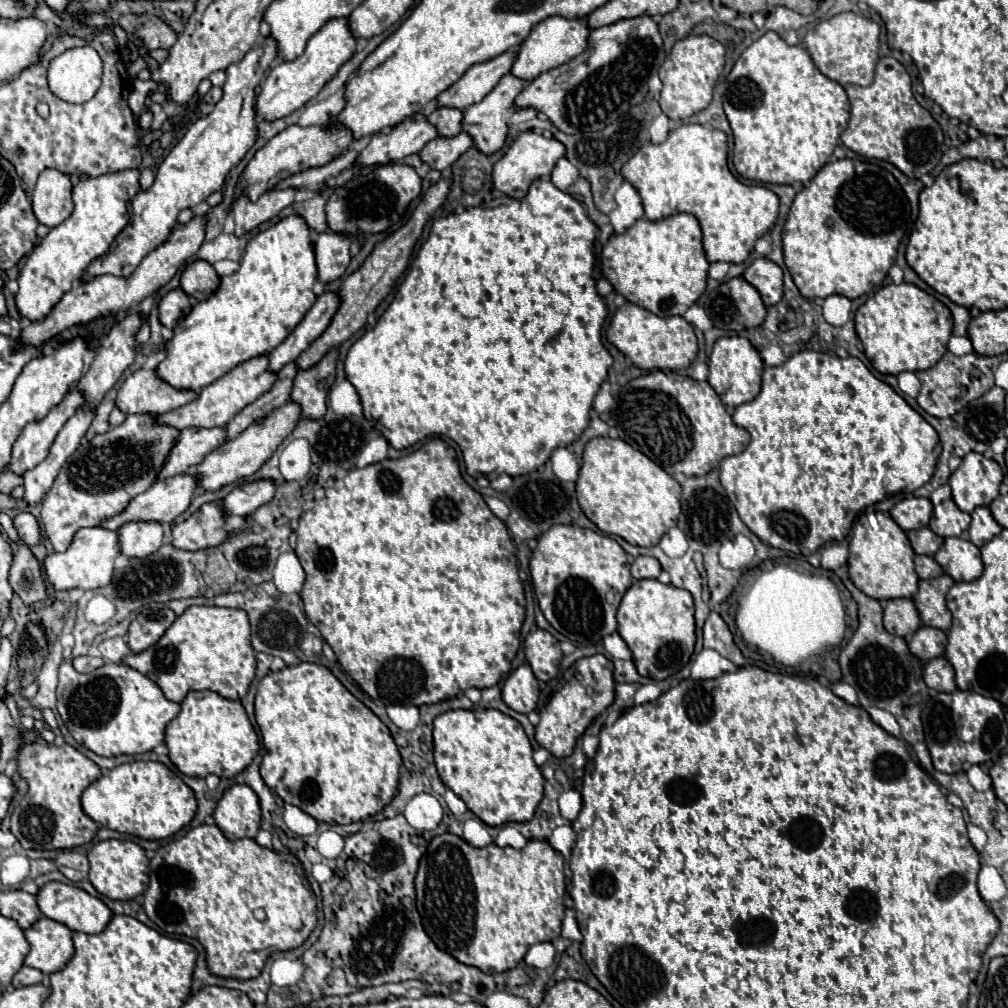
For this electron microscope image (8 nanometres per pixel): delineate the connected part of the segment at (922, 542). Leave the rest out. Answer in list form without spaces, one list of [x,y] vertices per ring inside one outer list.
[[[919,528],[919,530],[909,530],[907,538],[915,550],[915,554],[925,554],[925,556],[933,556],[939,546],[943,544],[943,538],[939,538],[935,532],[931,532],[929,528]]]

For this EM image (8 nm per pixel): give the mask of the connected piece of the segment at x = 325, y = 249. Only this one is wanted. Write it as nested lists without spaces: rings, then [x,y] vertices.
[[[333,232],[319,234],[315,242],[315,260],[317,260],[317,278],[323,284],[331,284],[339,280],[349,262],[351,262],[351,246],[353,240],[347,240],[347,236],[335,236]]]

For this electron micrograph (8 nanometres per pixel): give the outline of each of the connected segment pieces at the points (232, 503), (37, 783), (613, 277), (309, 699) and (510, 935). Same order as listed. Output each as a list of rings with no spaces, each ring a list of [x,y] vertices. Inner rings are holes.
[[[255,480],[233,488],[221,502],[225,516],[249,516],[259,506],[267,504],[275,494],[271,480]]]
[[[43,739],[27,744],[19,758],[17,770],[29,782],[29,790],[11,814],[11,832],[23,848],[33,850],[67,850],[93,840],[97,824],[83,812],[83,790],[101,776],[101,768],[69,744],[49,746]]]
[[[693,214],[665,220],[637,220],[623,234],[613,234],[601,252],[603,276],[627,302],[657,316],[681,316],[705,292],[709,262],[701,244],[701,228]]]
[[[301,662],[295,666],[285,666],[279,672],[269,672],[257,686],[257,696],[255,696],[255,720],[257,726],[261,730],[261,740],[263,740],[263,762],[261,762],[261,776],[265,780],[265,784],[287,804],[295,804],[297,808],[301,808],[303,812],[307,812],[309,816],[313,816],[317,822],[327,822],[327,824],[351,824],[351,822],[359,822],[365,820],[369,816],[375,816],[377,812],[381,812],[395,796],[397,792],[397,782],[399,782],[399,768],[401,768],[401,754],[391,738],[389,728],[363,704],[359,702],[333,674],[329,668],[321,666],[321,664],[311,664],[311,662]]]
[[[445,832],[431,840],[425,856],[421,858],[415,876],[415,890],[423,928],[435,946],[451,954],[455,960],[483,970],[485,974],[511,970],[523,960],[529,946],[553,942],[561,936],[561,920],[565,912],[563,856],[559,856],[559,852],[555,852],[545,840],[529,840],[521,850],[511,846],[499,848],[497,844],[473,848],[463,838]]]

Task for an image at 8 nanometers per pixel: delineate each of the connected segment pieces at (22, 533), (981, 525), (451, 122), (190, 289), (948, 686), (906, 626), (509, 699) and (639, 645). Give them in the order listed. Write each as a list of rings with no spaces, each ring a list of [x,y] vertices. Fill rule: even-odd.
[[[29,512],[17,514],[17,516],[13,518],[13,526],[17,528],[19,538],[21,538],[23,544],[27,544],[27,546],[35,546],[35,544],[39,542],[41,532],[39,532],[39,524],[37,524],[37,520],[35,520],[33,514],[29,514]]]
[[[975,508],[971,512],[971,528],[969,528],[969,540],[975,546],[987,544],[991,538],[995,538],[1003,528],[993,520],[989,508]]]
[[[435,108],[431,114],[427,114],[427,120],[437,128],[437,134],[441,138],[453,138],[459,134],[461,116],[463,116],[461,112],[449,108]]]
[[[195,260],[187,264],[181,274],[181,288],[195,300],[207,300],[219,286],[219,276],[211,264],[205,260]]]
[[[939,656],[939,658],[933,658],[925,670],[923,670],[923,680],[929,688],[937,690],[937,692],[955,692],[957,686],[955,686],[955,680],[953,680],[953,668],[951,664]]]
[[[909,598],[887,600],[885,610],[883,610],[883,626],[889,634],[901,636],[901,638],[915,634],[921,626],[921,620],[919,620],[913,600]]]
[[[527,662],[509,674],[509,678],[503,684],[501,696],[509,708],[521,714],[529,714],[537,706],[539,684]]]
[[[635,580],[625,592],[619,612],[617,612],[619,636],[625,640],[633,652],[633,662],[637,672],[649,680],[665,680],[677,674],[691,658],[695,646],[695,618],[693,618],[693,598],[687,590],[675,588],[673,584],[661,584],[659,580]]]

